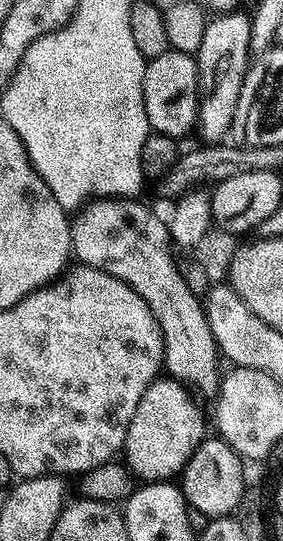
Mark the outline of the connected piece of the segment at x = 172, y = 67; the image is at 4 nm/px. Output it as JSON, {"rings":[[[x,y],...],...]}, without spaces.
{"rings":[[[168,48],[161,52],[161,56],[150,59],[145,68],[145,80],[143,81],[143,103],[145,104],[145,116],[149,120],[152,131],[164,134],[176,140],[183,140],[190,130],[196,129],[199,120],[199,104],[201,101],[201,75],[198,61],[191,58],[183,50]]]}

